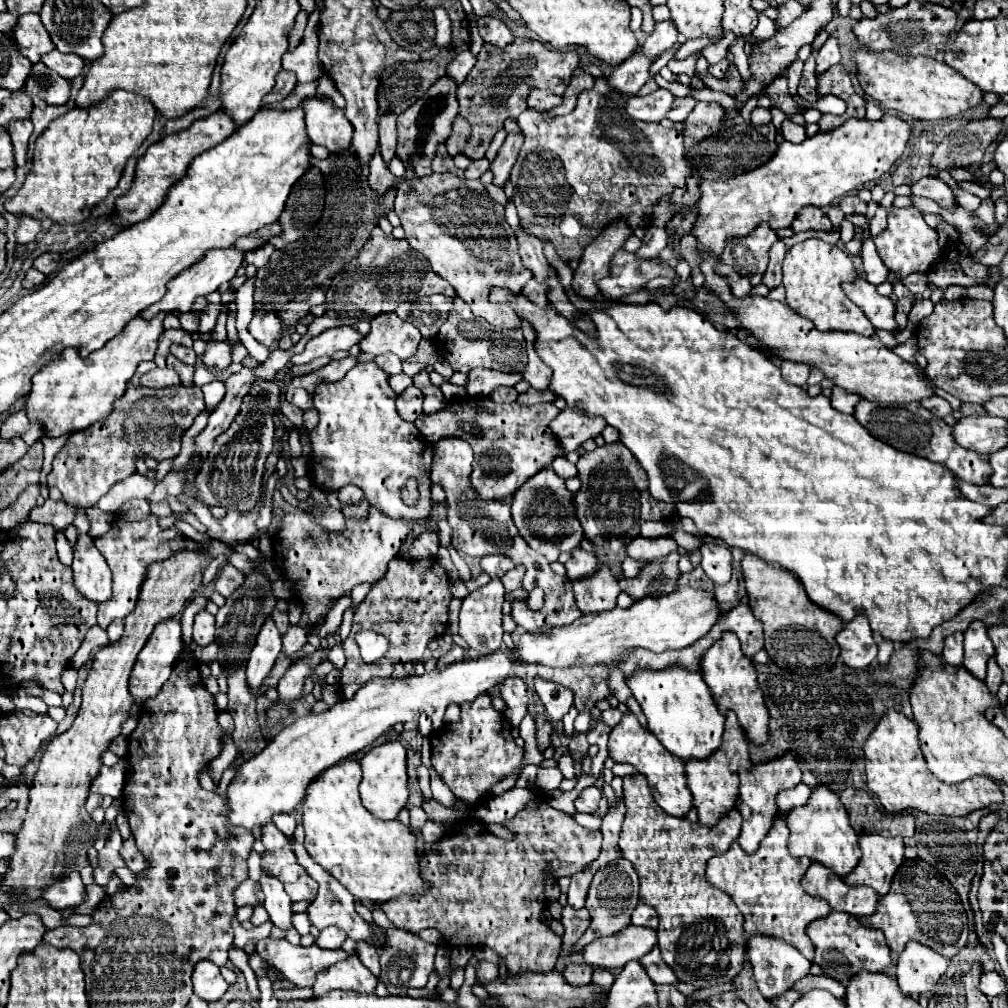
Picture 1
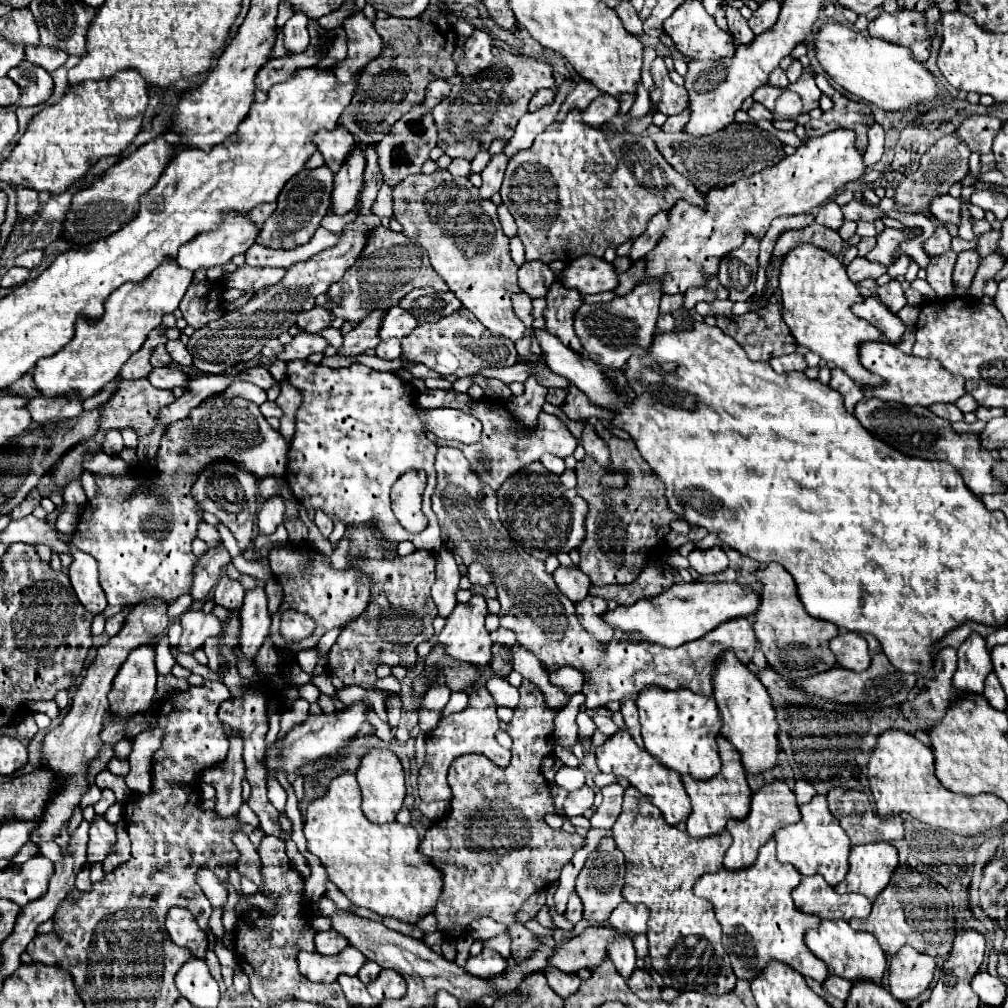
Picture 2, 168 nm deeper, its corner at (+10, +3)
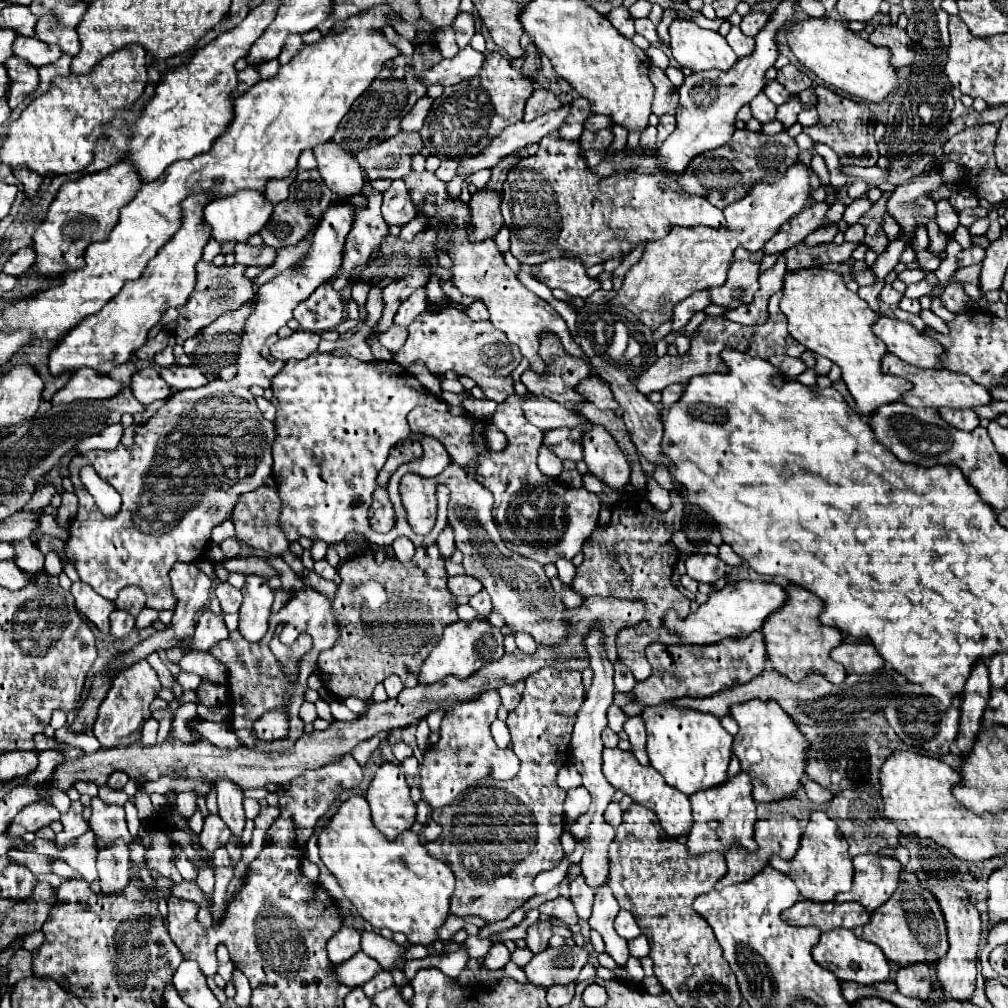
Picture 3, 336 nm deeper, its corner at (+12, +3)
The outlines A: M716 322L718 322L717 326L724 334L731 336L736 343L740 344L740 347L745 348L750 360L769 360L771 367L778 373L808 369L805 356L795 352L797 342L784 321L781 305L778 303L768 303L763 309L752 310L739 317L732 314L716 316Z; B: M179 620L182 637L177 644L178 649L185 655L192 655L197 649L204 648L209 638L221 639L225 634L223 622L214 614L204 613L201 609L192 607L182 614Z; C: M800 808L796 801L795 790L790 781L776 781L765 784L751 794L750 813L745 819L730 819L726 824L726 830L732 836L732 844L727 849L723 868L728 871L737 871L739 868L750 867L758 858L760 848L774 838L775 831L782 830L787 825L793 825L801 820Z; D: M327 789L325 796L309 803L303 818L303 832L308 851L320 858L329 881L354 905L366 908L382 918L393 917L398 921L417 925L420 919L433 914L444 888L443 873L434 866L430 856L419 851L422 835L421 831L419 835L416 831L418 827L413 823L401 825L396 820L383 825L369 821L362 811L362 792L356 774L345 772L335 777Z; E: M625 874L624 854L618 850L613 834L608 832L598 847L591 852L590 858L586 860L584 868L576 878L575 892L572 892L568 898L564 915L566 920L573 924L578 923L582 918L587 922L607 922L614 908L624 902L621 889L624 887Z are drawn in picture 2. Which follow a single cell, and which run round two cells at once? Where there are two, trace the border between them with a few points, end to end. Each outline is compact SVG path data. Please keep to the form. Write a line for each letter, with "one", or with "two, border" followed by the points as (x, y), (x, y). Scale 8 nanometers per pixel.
A: two, border (795, 352), (781, 354), (768, 359)
B: one
C: one
D: one
E: two, border (575, 891), (581, 900), (583, 917)

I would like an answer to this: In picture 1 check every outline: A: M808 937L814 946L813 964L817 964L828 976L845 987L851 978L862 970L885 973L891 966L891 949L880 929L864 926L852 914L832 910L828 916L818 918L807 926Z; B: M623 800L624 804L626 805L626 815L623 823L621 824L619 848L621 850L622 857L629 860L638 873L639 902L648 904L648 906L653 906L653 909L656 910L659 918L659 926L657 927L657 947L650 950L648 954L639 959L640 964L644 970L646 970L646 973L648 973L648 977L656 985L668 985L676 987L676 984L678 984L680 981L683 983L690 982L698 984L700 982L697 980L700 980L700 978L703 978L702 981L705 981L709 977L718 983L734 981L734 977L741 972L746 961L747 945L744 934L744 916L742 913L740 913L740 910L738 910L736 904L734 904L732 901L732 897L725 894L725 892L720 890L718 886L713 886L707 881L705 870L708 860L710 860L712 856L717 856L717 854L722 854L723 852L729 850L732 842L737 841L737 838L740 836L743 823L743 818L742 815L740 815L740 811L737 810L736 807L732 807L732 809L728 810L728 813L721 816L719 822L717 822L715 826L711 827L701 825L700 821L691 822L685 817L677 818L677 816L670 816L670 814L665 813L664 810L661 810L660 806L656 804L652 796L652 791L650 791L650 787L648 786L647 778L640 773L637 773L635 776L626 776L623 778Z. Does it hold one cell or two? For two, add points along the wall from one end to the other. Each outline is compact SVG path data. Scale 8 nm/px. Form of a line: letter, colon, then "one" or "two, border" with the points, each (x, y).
A: one
B: two, border (657, 946), (661, 958), (681, 980)

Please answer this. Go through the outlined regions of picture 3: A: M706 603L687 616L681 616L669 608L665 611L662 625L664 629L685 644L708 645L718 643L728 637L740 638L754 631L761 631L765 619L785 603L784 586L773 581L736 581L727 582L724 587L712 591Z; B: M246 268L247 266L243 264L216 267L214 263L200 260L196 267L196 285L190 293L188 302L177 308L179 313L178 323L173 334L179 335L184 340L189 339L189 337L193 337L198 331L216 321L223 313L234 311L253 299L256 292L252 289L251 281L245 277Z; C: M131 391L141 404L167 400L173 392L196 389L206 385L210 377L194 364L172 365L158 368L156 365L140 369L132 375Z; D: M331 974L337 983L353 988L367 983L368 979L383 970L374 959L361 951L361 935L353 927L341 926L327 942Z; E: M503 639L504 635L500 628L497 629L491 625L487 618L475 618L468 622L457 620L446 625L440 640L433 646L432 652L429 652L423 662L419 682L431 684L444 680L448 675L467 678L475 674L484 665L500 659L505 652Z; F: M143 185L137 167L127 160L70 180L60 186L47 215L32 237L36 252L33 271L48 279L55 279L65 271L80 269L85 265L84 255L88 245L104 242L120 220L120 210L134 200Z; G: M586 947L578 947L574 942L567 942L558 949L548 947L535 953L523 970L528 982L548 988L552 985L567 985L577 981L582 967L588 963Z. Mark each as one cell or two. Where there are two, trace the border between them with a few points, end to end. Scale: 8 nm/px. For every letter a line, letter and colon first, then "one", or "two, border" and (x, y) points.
A: one
B: one
C: two, border (159, 368), (159, 376), (173, 391)
D: two, border (360, 950), (341, 962), (331, 964)
E: one
F: one
G: one

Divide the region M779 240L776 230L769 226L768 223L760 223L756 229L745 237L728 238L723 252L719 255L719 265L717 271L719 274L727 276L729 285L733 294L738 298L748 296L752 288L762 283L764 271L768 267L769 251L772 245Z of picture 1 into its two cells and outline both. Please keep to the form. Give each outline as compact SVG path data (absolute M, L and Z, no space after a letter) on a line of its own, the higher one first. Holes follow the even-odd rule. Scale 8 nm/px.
M760 223L745 237L728 238L719 261L731 266L736 273L750 278L753 287L762 283L764 271L768 267L769 251L779 240L776 230L768 223Z
M721 262L717 265L717 271L719 274L728 277L730 288L736 297L743 298L751 294L753 286L750 283L750 278L736 273L736 270L732 269L731 266Z

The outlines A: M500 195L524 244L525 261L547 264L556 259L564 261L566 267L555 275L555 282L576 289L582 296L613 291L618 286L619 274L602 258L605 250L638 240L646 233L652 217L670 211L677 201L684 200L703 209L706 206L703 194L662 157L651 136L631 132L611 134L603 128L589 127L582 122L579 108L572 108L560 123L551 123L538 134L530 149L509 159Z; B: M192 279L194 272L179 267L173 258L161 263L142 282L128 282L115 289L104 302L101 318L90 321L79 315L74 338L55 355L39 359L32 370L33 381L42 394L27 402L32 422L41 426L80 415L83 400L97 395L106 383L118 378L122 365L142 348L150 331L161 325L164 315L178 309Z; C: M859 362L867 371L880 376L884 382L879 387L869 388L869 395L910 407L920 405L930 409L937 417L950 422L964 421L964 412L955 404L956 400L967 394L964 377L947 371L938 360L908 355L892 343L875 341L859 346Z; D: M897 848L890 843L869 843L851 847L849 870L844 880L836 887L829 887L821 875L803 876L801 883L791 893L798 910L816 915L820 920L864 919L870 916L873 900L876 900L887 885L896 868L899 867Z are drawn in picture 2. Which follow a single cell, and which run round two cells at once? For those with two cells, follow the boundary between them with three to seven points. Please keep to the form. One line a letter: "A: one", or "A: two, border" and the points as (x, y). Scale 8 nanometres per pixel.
A: two, border (601, 258), (591, 254), (584, 254), (566, 263)
B: two, border (42, 395), (47, 397), (76, 396), (82, 400)
C: two, border (954, 404), (938, 402), (927, 407)
D: two, border (832, 888), (838, 893), (858, 892), (871, 901)

